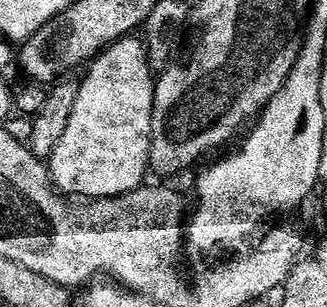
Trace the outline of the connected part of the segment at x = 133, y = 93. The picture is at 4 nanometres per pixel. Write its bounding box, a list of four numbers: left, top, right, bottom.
[48,36,156,200]

